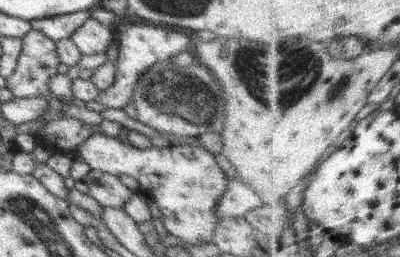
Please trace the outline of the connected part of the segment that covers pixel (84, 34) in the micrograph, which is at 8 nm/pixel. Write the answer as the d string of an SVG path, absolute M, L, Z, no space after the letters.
M90 16L72 33L71 39L82 54L102 54L110 52L115 32L112 26L106 26Z

